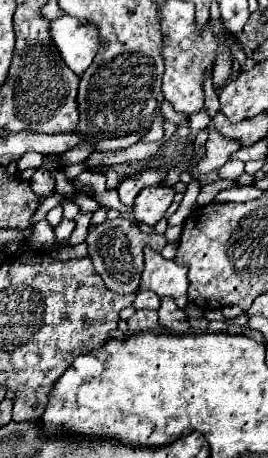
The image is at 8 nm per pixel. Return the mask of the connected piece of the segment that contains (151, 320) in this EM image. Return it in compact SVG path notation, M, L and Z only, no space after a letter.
M136 310L128 320L128 332L158 330L158 312L156 310Z

